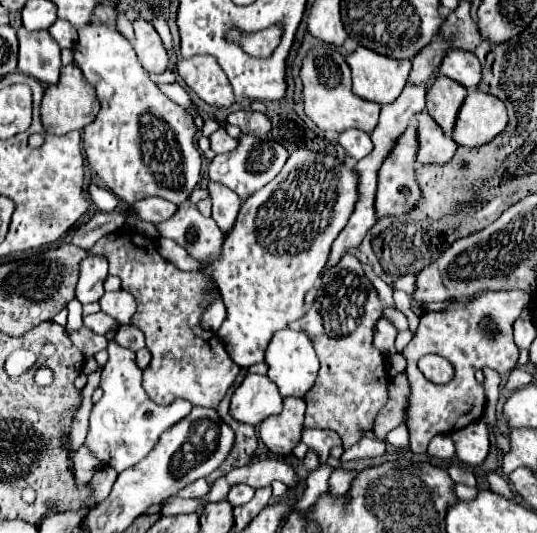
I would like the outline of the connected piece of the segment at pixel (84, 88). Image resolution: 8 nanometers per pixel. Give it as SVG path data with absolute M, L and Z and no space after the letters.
M74 63L62 67L60 71L60 81L52 83L46 87L42 103L40 103L40 119L42 125L48 133L52 135L64 135L68 131L80 131L82 127L86 127L88 123L92 123L92 119L96 117L100 109L100 103L96 99L94 87L84 79L80 67L76 67Z

